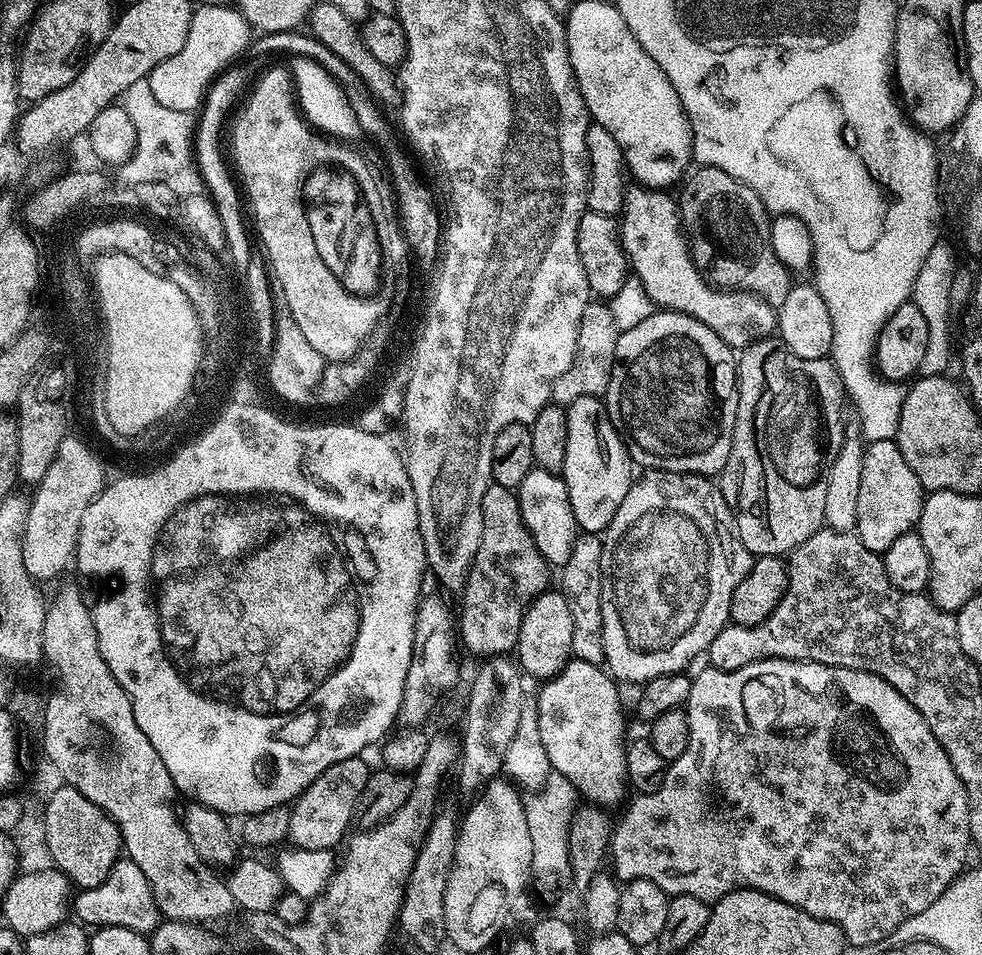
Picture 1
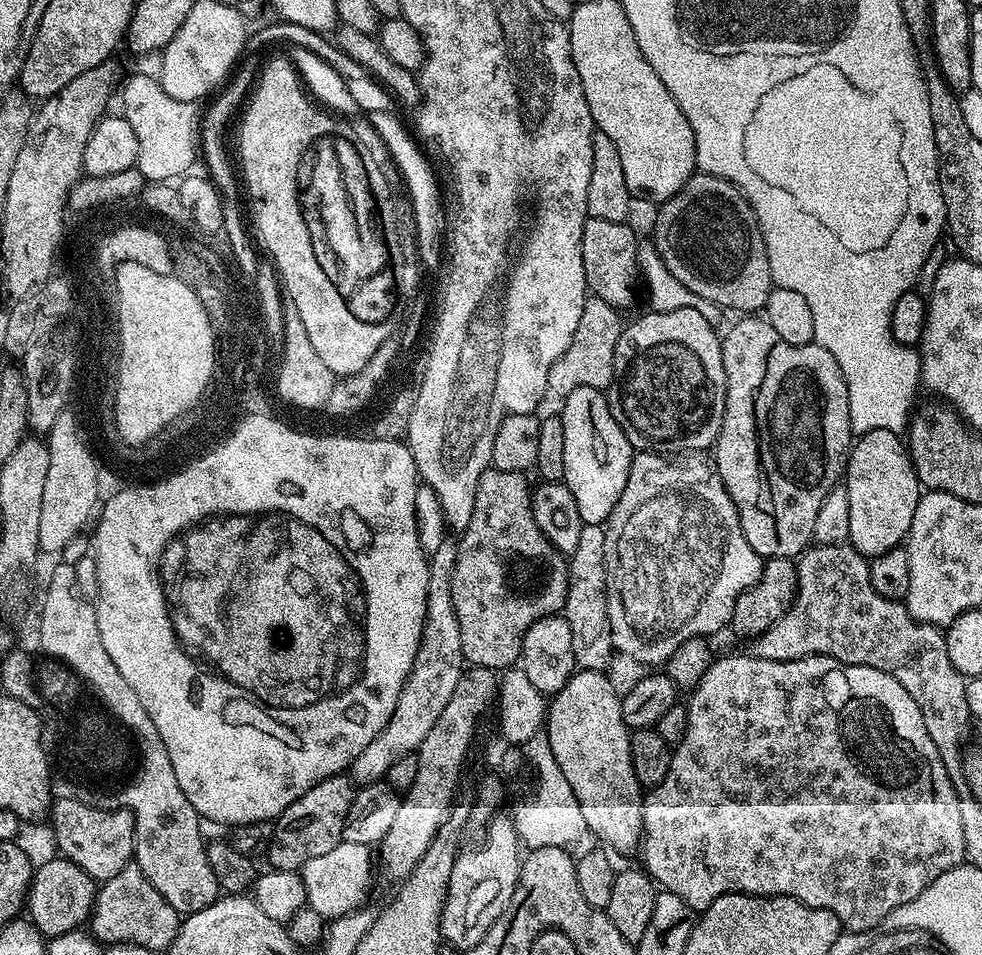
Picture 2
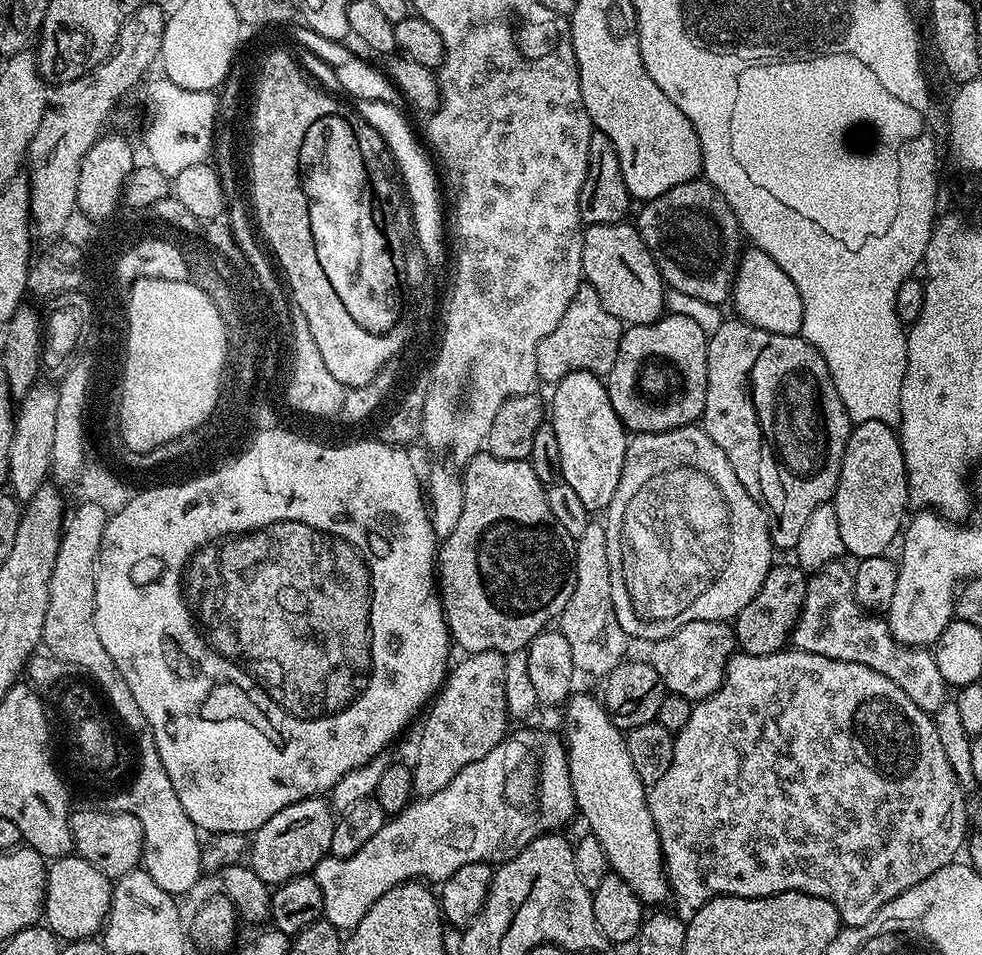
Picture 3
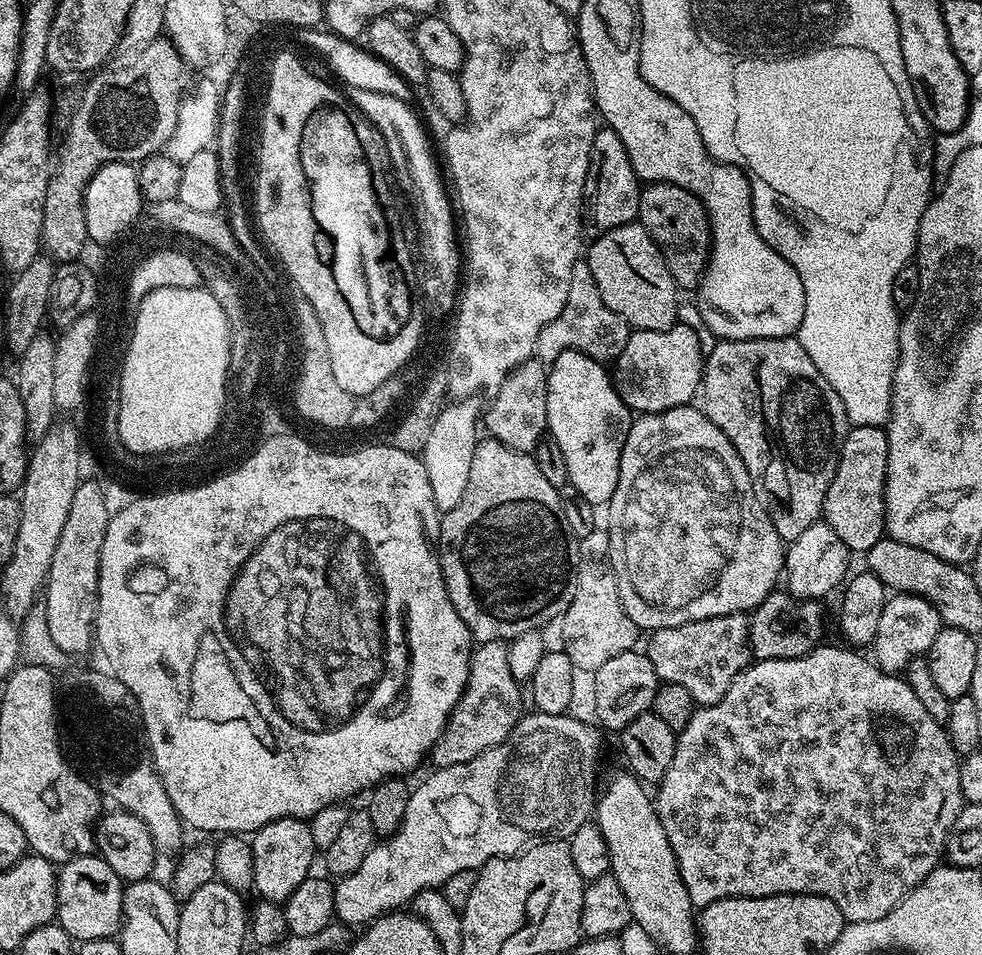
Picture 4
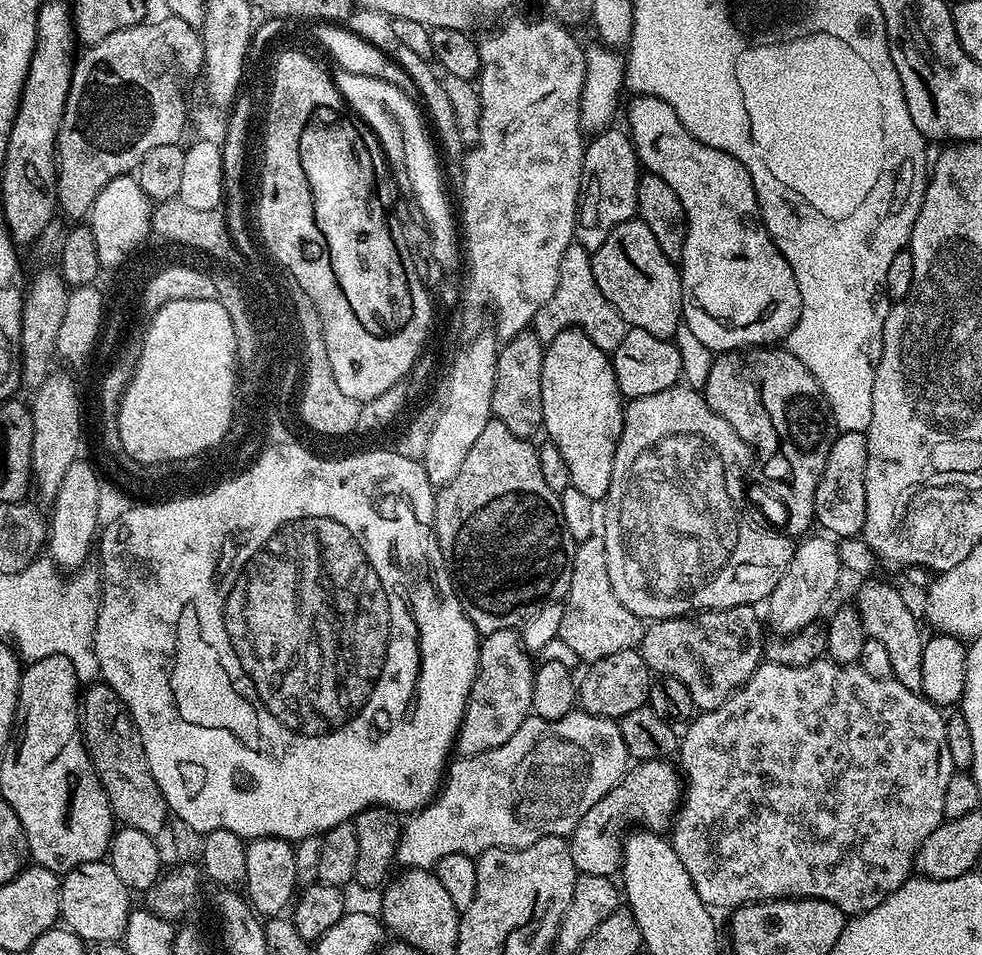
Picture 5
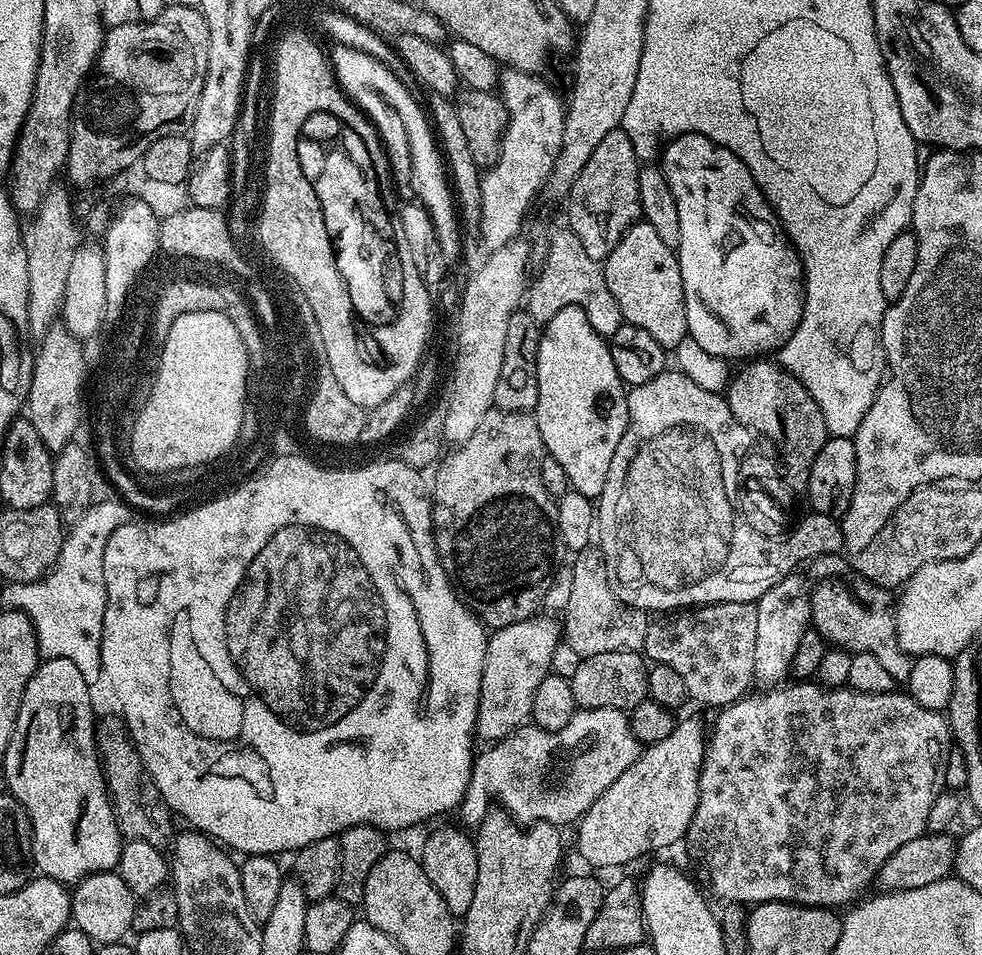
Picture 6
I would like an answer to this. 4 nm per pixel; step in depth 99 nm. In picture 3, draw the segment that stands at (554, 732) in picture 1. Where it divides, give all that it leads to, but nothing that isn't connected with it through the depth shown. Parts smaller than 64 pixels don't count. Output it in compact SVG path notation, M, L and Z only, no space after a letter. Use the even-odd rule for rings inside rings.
M573 695L567 701L568 740L566 736L566 771L572 779L572 788L576 794L579 815L588 819L591 835L598 838L602 850L608 855L608 867L615 875L621 876L634 894L638 894L641 904L651 906L660 904L670 896L670 883L664 867L664 855L654 818L650 814L646 785L634 771L634 762L630 762L630 750L625 733L612 725L608 711L603 703L592 696Z

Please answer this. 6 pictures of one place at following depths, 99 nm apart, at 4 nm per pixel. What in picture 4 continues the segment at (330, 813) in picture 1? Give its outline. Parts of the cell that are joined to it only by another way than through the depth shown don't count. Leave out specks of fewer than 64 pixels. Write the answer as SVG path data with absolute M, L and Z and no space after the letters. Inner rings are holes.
M287 816L263 824L251 837L250 845L253 860L252 887L255 895L279 905L283 905L290 894L294 894L294 890L302 886L302 882L313 871L312 863L318 860L318 849L309 821L299 816Z

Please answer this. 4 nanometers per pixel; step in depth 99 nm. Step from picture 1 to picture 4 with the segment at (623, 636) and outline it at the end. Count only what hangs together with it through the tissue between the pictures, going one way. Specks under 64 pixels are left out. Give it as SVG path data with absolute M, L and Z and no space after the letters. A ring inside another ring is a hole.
M699 407L668 408L664 412L640 414L633 419L626 442L622 446L618 486L606 505L606 511L608 511L606 531L610 538L610 558L618 578L620 601L628 617L635 622L637 629L655 630L682 626L691 620L705 620L735 612L748 614L772 593L777 587L776 579L781 579L784 571L786 541L778 534L771 515L766 510L764 513L759 499L761 500L761 497L753 485L742 458L739 457L738 450L731 444L730 438Z

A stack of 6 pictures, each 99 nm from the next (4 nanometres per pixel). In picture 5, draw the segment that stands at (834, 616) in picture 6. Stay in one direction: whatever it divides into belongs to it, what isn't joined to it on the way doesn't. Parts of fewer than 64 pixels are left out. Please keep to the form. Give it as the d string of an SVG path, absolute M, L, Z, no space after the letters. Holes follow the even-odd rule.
M868 578L863 581L864 584L860 589L856 592L856 601L854 601L854 607L857 614L860 616L860 621L862 622L862 626L864 627L864 634L867 639L870 640L880 640L882 642L882 646L886 646L886 655L890 658L890 670L892 671L892 679L897 680L902 686L906 686L906 690L910 690L911 692L919 692L922 693L922 650L924 649L924 642L926 639L925 633L920 633L920 624L921 621L918 619L916 621L916 616L914 613L908 609L908 604L904 601L904 596L899 592L898 589L894 588L890 584L883 584L882 581L876 580L877 578Z

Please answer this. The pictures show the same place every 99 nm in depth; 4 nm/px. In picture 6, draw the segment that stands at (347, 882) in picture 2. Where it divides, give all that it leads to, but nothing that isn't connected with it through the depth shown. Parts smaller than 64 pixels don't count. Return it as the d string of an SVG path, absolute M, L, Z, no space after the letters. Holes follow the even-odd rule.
M581 708L576 711L570 718L570 722L566 722L566 726L562 726L562 730L551 732L550 730L542 730L537 728L531 722L525 724L518 730L514 730L506 738L495 741L484 753L477 755L472 762L472 777L468 783L468 789L464 795L464 801L460 804L458 815L471 826L479 826L484 821L485 816L488 815L490 809L493 807L492 799L496 799L501 809L507 812L517 824L527 826L529 824L537 824L538 822L546 822L547 824L554 824L557 826L571 825L573 822L579 821L580 817L584 815L584 811L591 806L594 801L606 790L606 786L610 786L610 782L614 782L614 778L618 778L618 774L622 774L622 770L626 770L637 758L640 757L642 745L636 741L634 734L630 730L630 722L627 715L619 708Z

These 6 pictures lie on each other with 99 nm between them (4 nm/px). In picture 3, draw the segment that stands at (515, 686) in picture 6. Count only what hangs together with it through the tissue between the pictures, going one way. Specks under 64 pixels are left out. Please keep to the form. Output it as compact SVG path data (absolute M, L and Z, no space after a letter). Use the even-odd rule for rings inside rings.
M474 652L463 658L465 660L451 665L438 695L423 717L420 757L412 768L412 787L420 798L445 788L454 774L470 766L470 762L478 762L478 758L490 754L490 750L501 744L510 731L505 653Z

